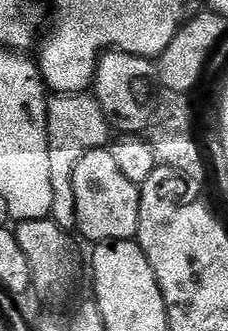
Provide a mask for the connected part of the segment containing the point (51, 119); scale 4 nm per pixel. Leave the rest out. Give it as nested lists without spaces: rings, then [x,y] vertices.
[[[55,95],[47,102],[47,140],[49,141],[49,181],[52,182],[53,209],[50,218],[72,232],[76,226],[76,202],[73,198],[73,169],[85,152],[106,148],[110,142],[108,121],[94,96]]]

